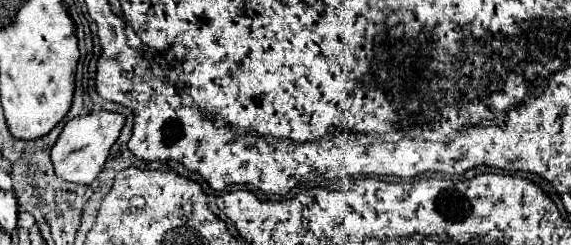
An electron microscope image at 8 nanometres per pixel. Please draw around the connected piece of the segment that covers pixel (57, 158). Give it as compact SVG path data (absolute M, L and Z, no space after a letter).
M93 111L87 115L79 115L65 123L57 143L51 149L51 161L55 165L55 175L63 181L71 181L77 185L91 185L103 171L111 145L117 141L125 117L109 111Z

